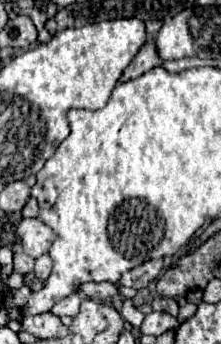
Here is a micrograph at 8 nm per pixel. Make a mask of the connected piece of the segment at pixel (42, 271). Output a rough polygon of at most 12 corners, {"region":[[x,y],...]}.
{"region":[[50,255],[36,259],[34,275],[40,281],[46,281],[52,271]]}

